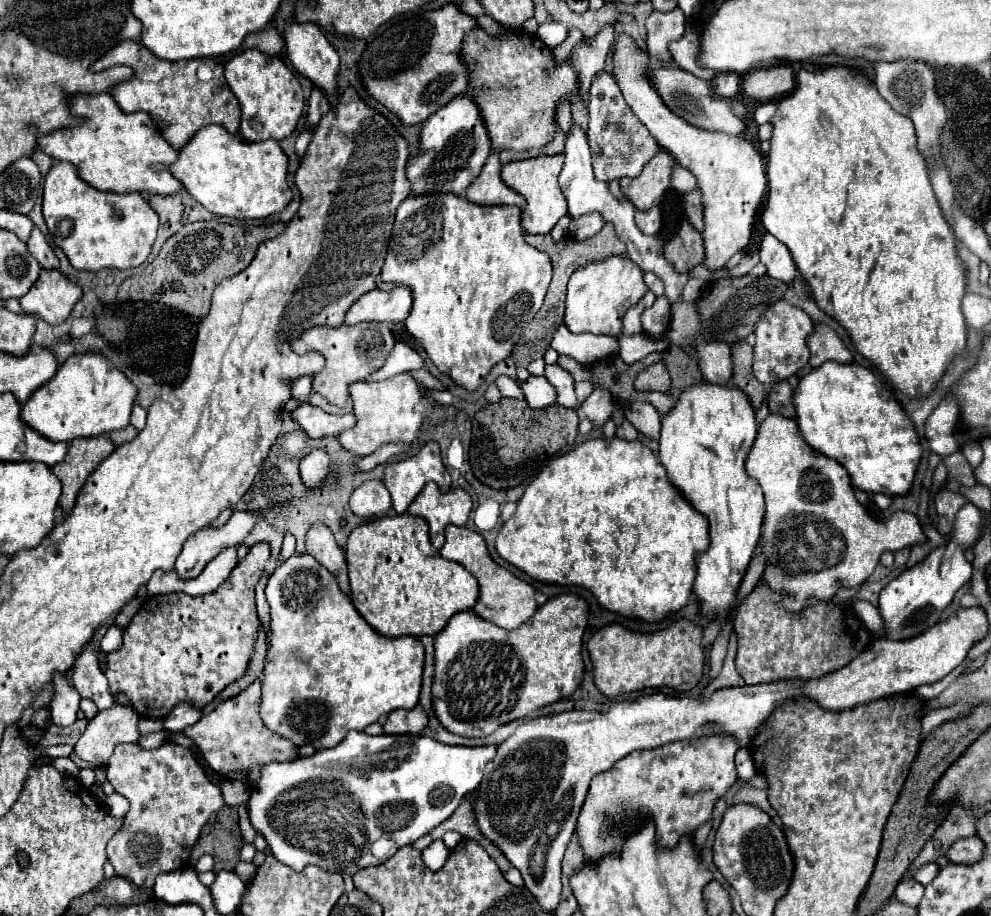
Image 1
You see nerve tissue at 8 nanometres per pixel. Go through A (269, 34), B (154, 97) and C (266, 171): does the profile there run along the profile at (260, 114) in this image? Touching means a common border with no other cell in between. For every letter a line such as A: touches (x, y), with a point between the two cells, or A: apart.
A: touches (261, 51)
B: touches (234, 96)
C: touches (257, 142)

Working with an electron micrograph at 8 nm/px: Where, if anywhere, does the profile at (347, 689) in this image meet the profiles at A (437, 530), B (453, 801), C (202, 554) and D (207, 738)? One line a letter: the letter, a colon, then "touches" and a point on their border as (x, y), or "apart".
A: apart
B: touches (342, 739)
C: apart
D: touches (266, 725)

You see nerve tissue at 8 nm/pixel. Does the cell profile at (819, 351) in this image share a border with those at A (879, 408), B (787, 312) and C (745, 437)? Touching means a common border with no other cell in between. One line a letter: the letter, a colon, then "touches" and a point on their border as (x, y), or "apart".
A: touches (833, 360)
B: touches (807, 344)
C: apart

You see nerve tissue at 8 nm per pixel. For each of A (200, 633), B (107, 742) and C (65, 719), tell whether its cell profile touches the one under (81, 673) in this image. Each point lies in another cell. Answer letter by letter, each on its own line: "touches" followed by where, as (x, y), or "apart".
A: touches (107, 684)
B: touches (107, 708)
C: touches (77, 691)

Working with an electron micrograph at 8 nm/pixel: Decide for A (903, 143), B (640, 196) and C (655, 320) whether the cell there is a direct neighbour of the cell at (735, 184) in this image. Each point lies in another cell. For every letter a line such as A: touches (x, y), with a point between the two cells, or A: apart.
A: touches (766, 174)
B: touches (670, 154)
C: apart

